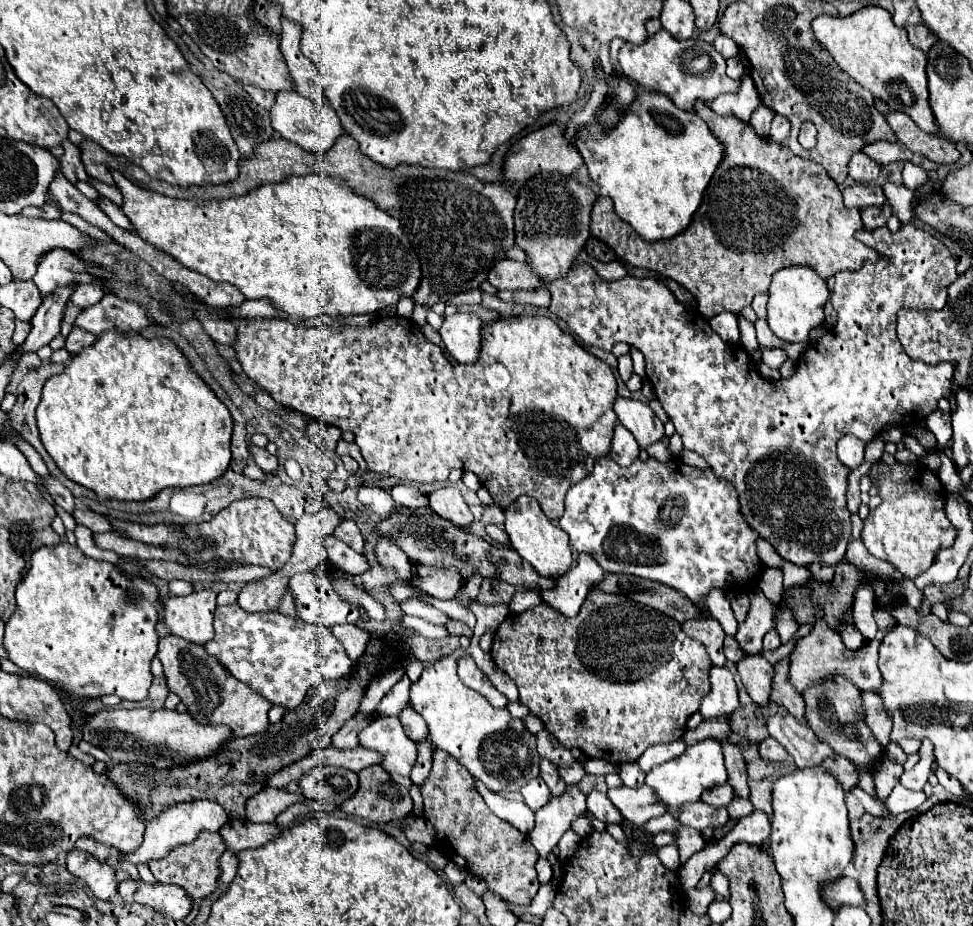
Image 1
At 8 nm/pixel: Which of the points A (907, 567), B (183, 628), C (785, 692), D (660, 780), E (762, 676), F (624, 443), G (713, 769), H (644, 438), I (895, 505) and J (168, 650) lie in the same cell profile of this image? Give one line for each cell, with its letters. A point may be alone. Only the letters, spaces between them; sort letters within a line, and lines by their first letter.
A I
B
C
D G
E
F
H
J

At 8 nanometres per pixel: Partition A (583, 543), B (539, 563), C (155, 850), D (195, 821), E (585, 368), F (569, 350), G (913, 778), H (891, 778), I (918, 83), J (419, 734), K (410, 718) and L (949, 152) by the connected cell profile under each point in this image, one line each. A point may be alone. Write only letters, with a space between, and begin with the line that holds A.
A
B
C D
E F
G
H
I
J K
L

